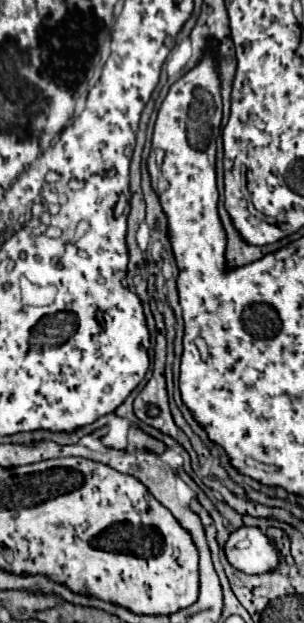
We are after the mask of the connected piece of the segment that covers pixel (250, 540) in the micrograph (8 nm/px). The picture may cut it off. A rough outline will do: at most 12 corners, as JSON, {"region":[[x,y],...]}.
{"region":[[256,527],[236,529],[224,553],[242,573],[278,567],[278,551]]}

